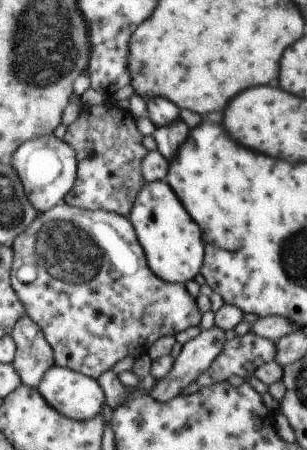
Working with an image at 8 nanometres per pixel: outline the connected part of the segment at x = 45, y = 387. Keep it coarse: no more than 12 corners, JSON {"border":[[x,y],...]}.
{"border":[[52,365],[37,386],[60,414],[102,413],[97,379]]}

